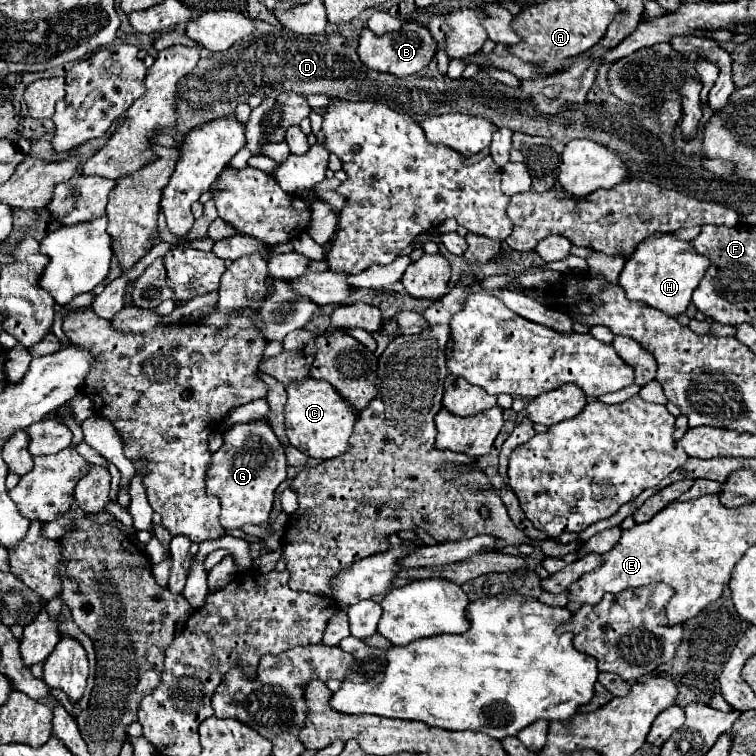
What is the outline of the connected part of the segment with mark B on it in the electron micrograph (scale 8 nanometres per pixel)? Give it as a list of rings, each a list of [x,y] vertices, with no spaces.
[[[404,22],[402,30],[382,34],[382,36],[364,28],[362,34],[360,34],[360,40],[358,40],[358,56],[362,58],[362,62],[366,66],[370,66],[372,70],[390,72],[398,78],[422,72],[430,64],[430,60],[434,56],[434,50],[436,50],[436,42],[430,36],[430,32],[424,26],[414,24],[414,22]]]

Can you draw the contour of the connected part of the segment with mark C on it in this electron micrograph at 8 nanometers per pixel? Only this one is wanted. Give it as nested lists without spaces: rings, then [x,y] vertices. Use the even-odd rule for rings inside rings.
[[[314,378],[292,382],[286,390],[288,390],[288,402],[284,406],[284,424],[290,446],[318,460],[328,460],[346,452],[348,438],[352,434],[354,422],[358,420],[358,414],[354,414],[350,406],[342,402],[342,396],[328,382]]]

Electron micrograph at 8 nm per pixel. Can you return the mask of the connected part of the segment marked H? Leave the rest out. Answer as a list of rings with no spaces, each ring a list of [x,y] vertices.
[[[654,234],[636,248],[632,258],[620,272],[618,282],[626,290],[628,300],[642,302],[650,308],[664,312],[666,316],[678,318],[678,314],[686,312],[692,292],[696,290],[700,278],[706,274],[708,266],[708,258],[696,254],[690,242],[676,240],[672,234]]]

